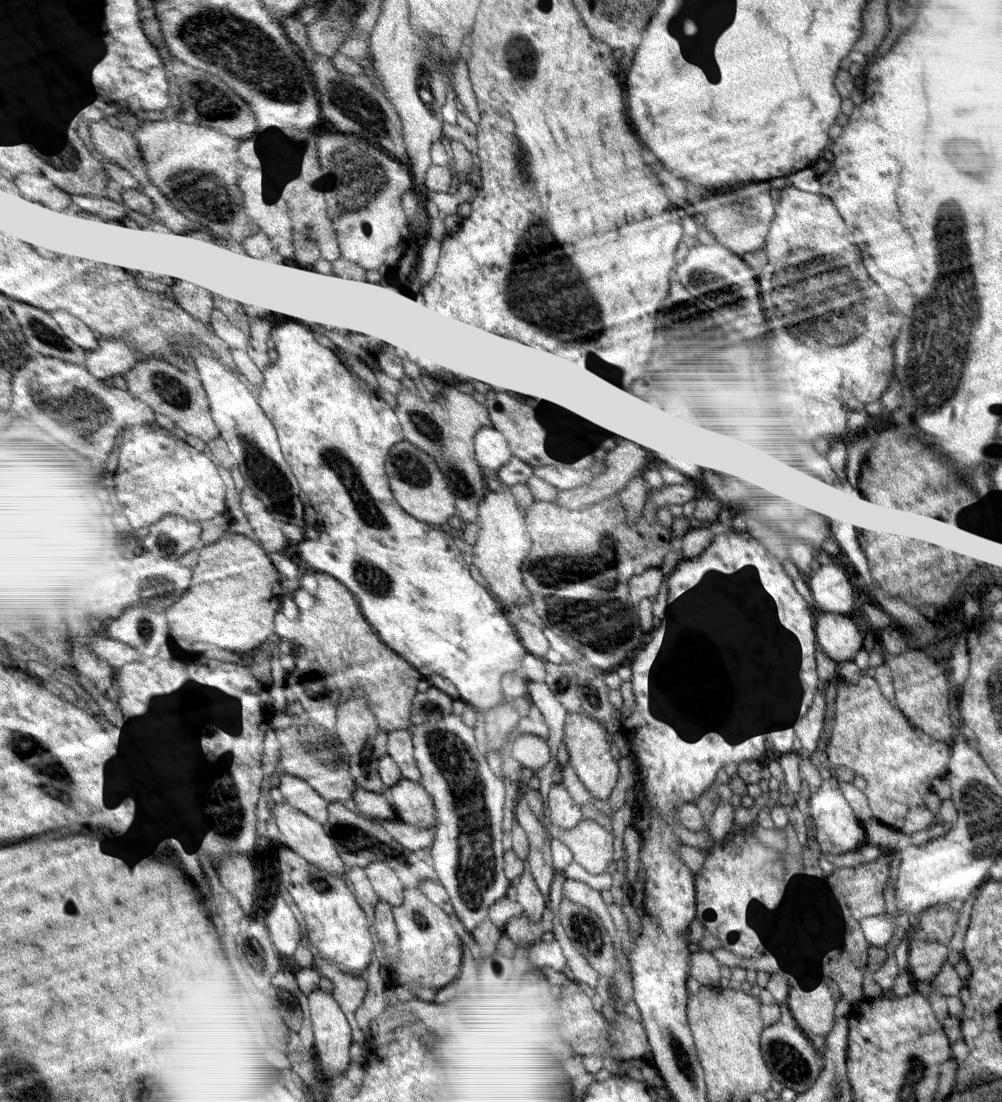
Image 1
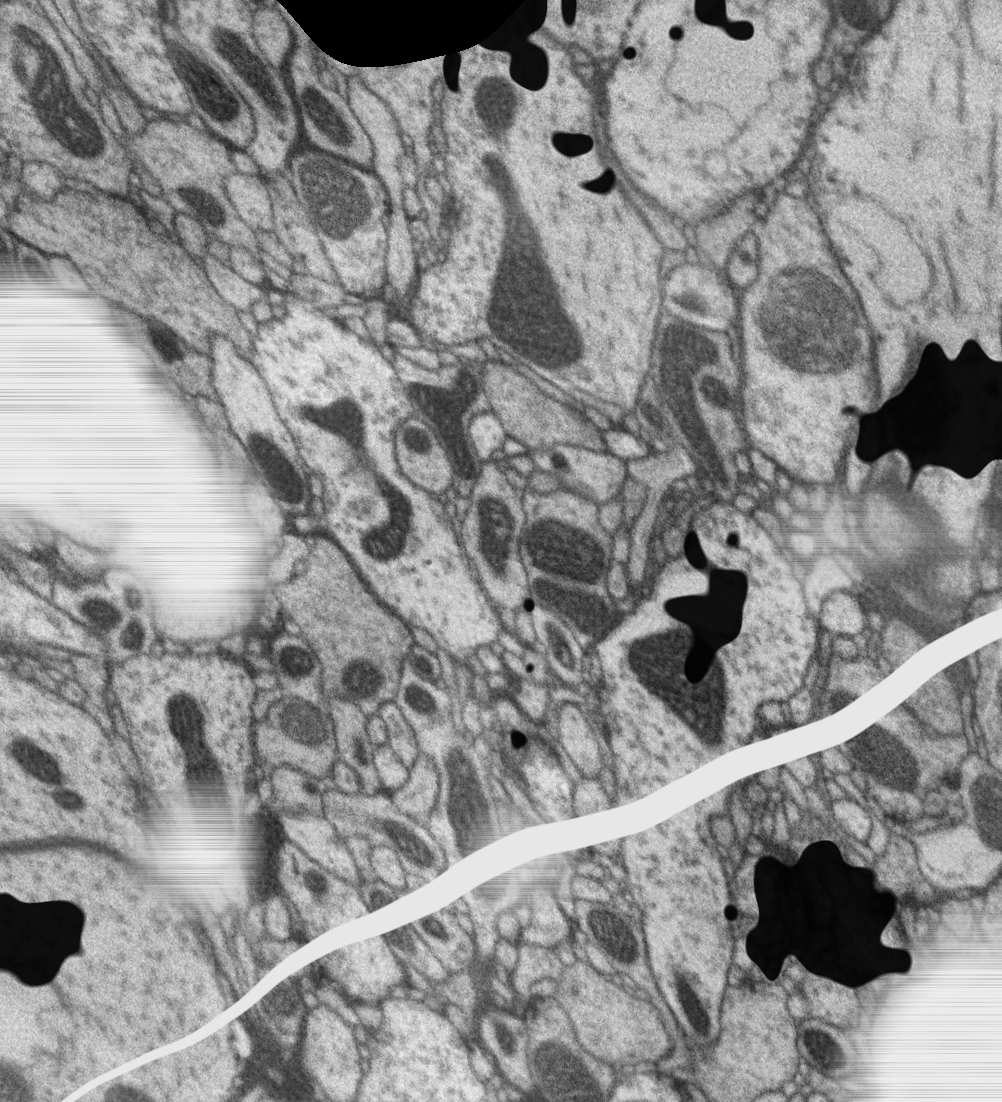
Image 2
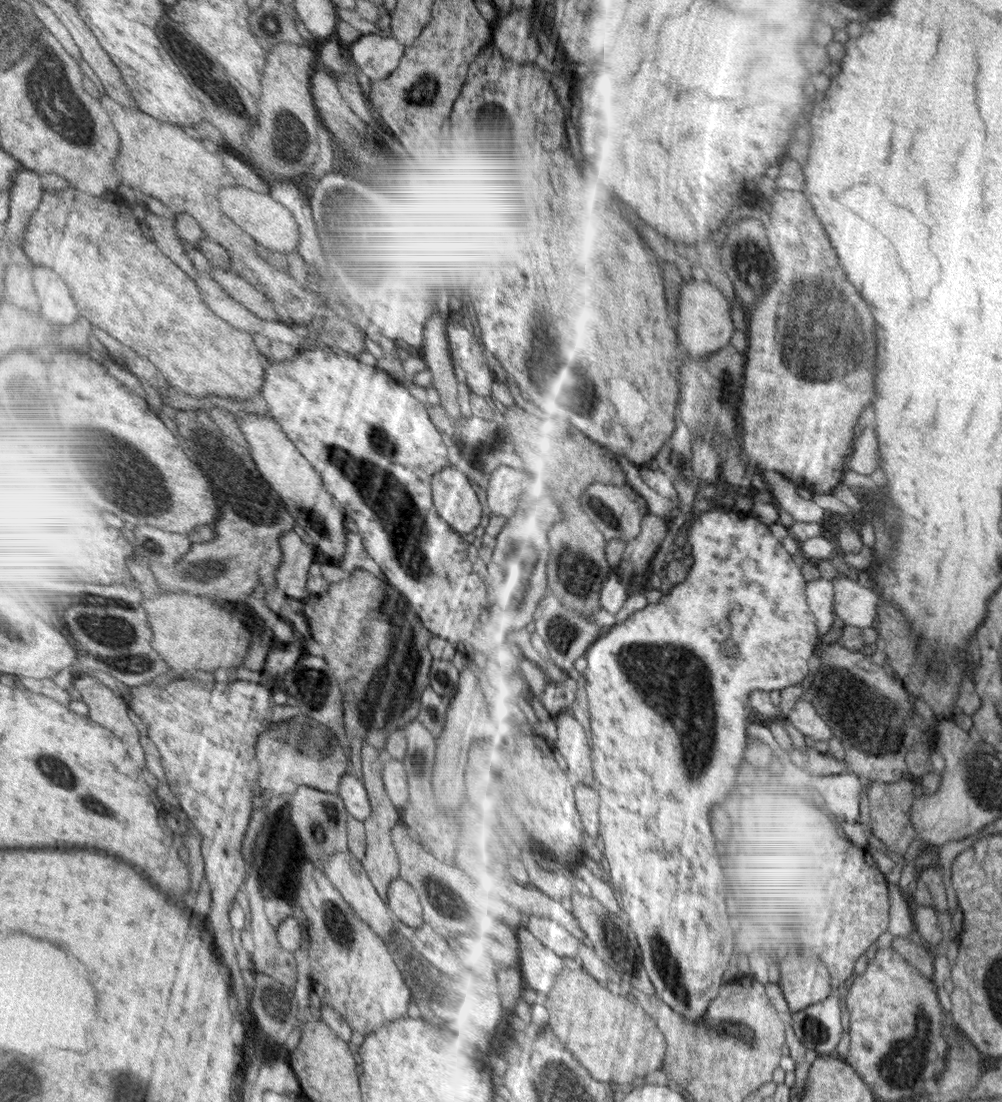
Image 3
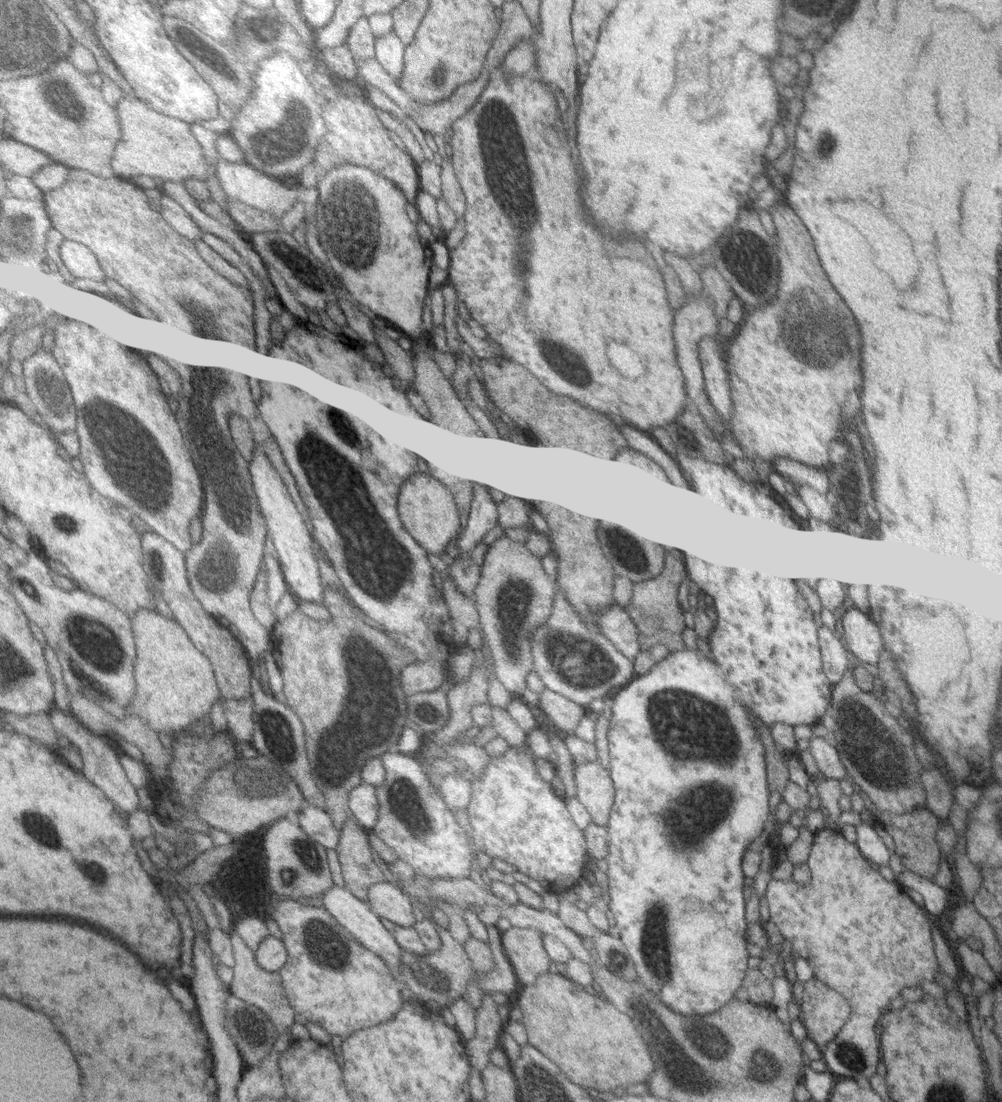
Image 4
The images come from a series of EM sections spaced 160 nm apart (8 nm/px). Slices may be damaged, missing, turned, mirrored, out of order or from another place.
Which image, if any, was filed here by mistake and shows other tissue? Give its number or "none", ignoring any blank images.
none

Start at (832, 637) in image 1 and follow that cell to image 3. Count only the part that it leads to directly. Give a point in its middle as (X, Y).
(855, 607)

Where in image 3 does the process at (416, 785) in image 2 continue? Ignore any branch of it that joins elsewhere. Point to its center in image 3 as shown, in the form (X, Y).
(466, 718)

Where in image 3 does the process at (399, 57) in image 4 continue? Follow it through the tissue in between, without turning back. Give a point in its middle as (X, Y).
(379, 58)

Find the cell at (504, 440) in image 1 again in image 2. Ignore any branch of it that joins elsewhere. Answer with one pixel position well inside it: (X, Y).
(488, 431)

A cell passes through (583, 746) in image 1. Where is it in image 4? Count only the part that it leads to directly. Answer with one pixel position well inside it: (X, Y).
(595, 790)

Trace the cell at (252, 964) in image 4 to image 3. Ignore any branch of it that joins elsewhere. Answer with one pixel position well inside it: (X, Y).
(270, 958)

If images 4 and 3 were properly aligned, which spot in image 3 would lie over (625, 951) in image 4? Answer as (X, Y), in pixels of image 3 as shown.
(633, 939)

